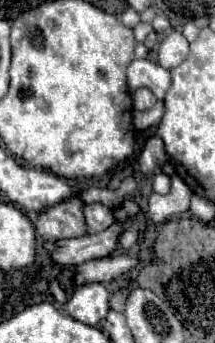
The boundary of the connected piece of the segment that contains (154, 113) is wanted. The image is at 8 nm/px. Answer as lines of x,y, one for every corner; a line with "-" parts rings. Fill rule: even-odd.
157,101
157,105
149,111
133,111
133,125
137,131
143,131
151,125
157,125
163,117
163,101

